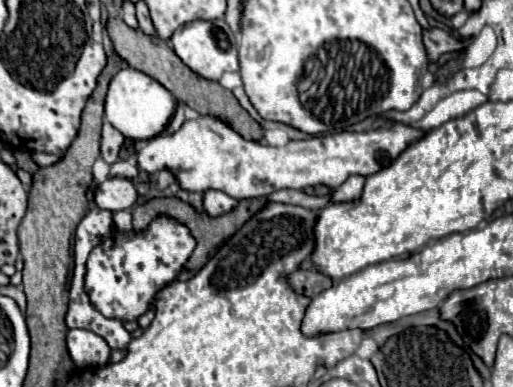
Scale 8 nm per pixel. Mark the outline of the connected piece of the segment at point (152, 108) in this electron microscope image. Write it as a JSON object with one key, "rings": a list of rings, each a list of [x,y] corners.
{"rings":[[[124,68],[112,76],[110,88],[106,94],[106,120],[120,130],[126,138],[132,140],[150,140],[166,130],[172,114],[176,110],[174,96],[154,78],[146,76],[140,70]]]}

